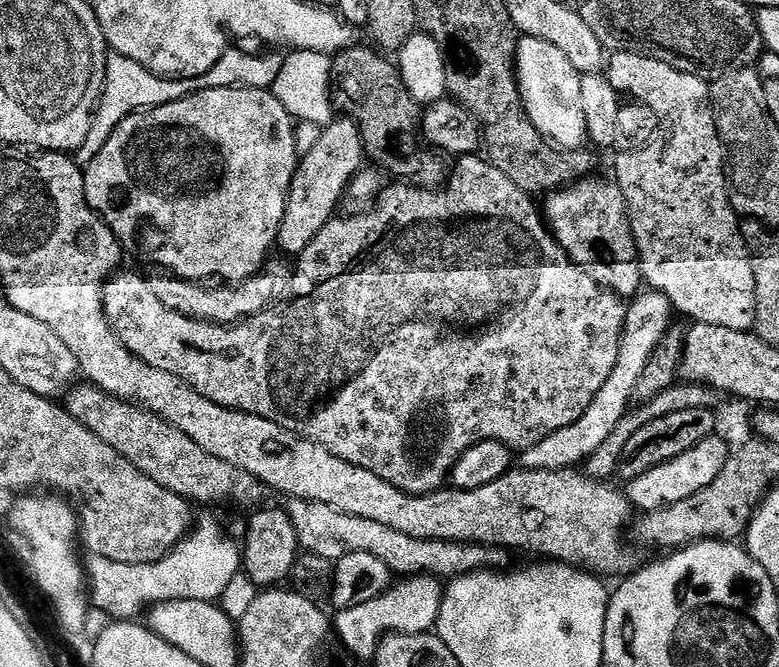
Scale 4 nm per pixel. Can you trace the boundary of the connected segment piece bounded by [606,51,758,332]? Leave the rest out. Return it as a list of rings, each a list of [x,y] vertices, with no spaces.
[[[613,51],[606,64],[606,75],[617,92],[625,97],[672,112],[672,144],[668,144],[668,152],[664,152],[664,156],[656,156],[656,164],[648,160],[648,164],[644,164],[644,172],[632,172],[632,176],[636,176],[636,180],[632,180],[632,184],[636,184],[634,196],[640,199],[640,209],[635,209],[634,216],[643,239],[644,236],[648,239],[647,255],[649,252],[656,259],[651,287],[667,293],[677,305],[680,303],[693,316],[693,321],[726,326],[739,332],[755,329],[755,324],[756,327],[758,324],[757,265],[744,245],[744,236],[740,233],[741,217],[732,207],[730,176],[726,171],[726,145],[724,137],[716,133],[709,81],[686,74],[642,52]]]

